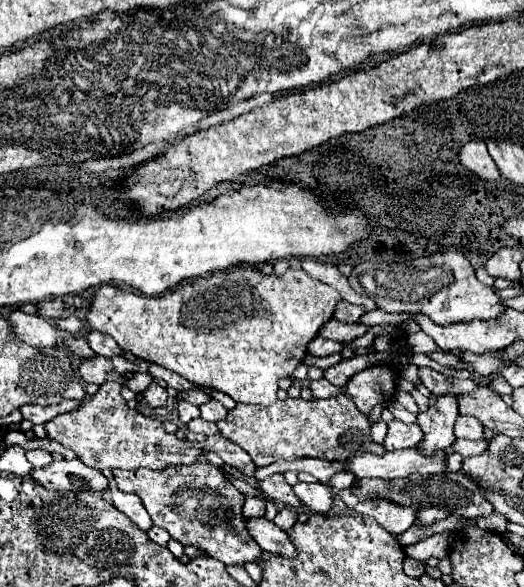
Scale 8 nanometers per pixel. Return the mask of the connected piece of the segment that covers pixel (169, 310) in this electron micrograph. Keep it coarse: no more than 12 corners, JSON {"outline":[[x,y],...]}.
{"outline":[[241,266],[161,296],[103,284],[87,320],[125,352],[241,404],[341,296]]}

